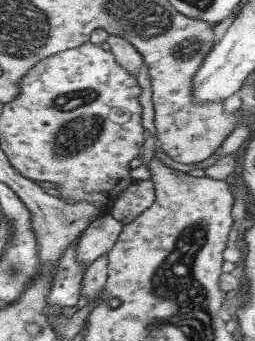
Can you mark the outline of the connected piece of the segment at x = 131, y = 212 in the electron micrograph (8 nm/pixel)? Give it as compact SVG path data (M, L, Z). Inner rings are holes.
M143 180L133 182L121 191L110 203L107 214L122 225L131 222L154 201L153 182Z

